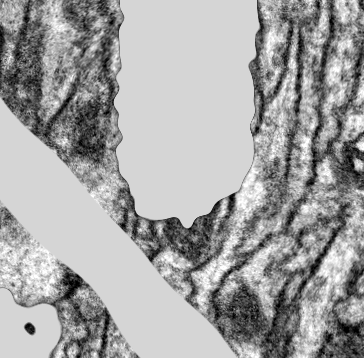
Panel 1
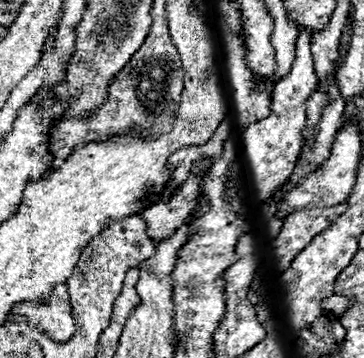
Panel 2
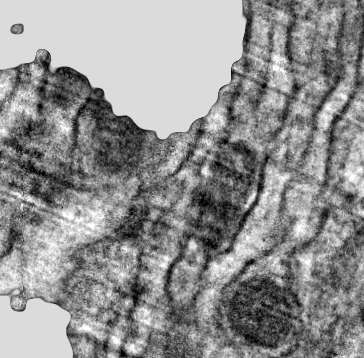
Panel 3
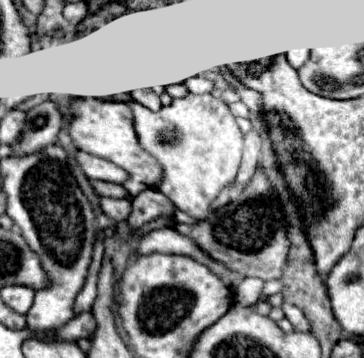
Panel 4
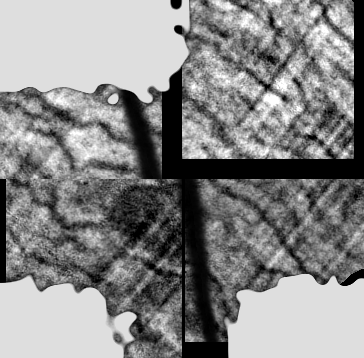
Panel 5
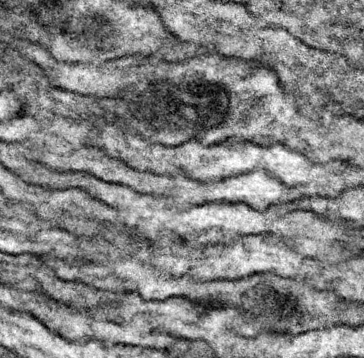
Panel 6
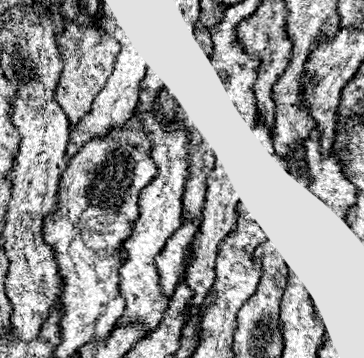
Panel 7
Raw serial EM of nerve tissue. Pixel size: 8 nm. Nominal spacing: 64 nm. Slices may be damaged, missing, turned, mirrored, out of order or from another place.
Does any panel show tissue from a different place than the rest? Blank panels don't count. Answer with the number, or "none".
4

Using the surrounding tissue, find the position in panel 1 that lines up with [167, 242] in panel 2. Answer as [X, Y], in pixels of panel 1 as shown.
[95, 320]

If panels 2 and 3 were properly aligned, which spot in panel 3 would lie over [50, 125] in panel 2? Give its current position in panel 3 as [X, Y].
[29, 160]

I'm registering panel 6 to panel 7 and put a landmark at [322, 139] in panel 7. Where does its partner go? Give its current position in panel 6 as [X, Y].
[104, 254]

